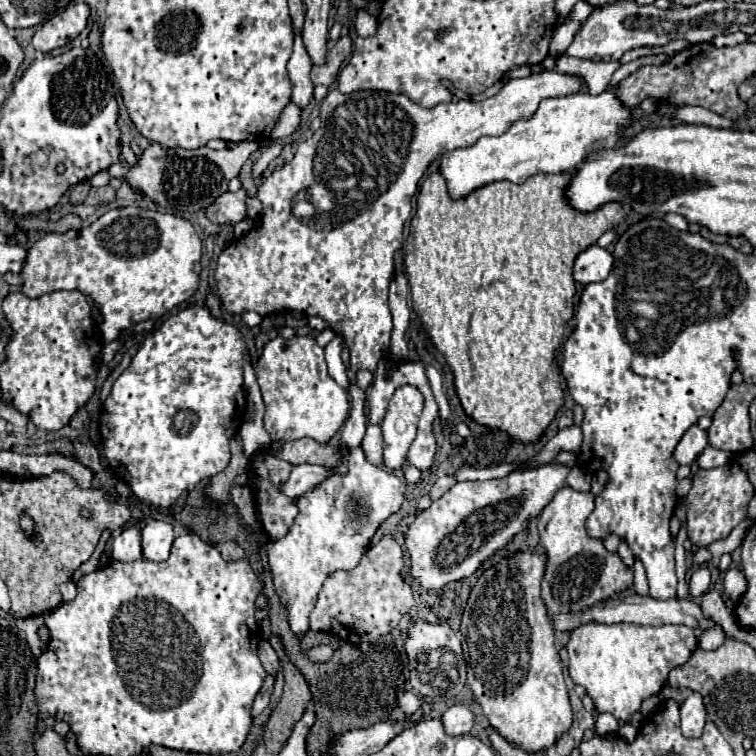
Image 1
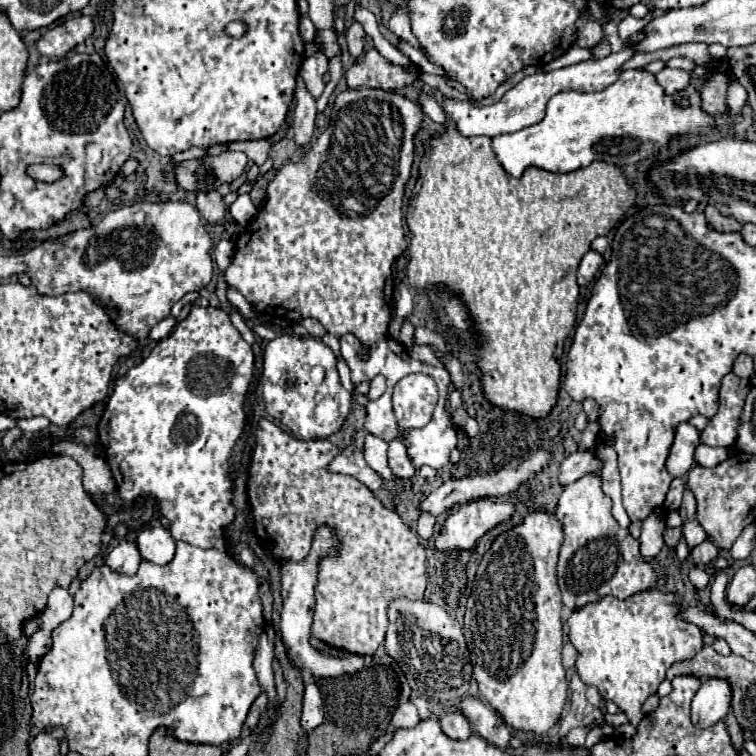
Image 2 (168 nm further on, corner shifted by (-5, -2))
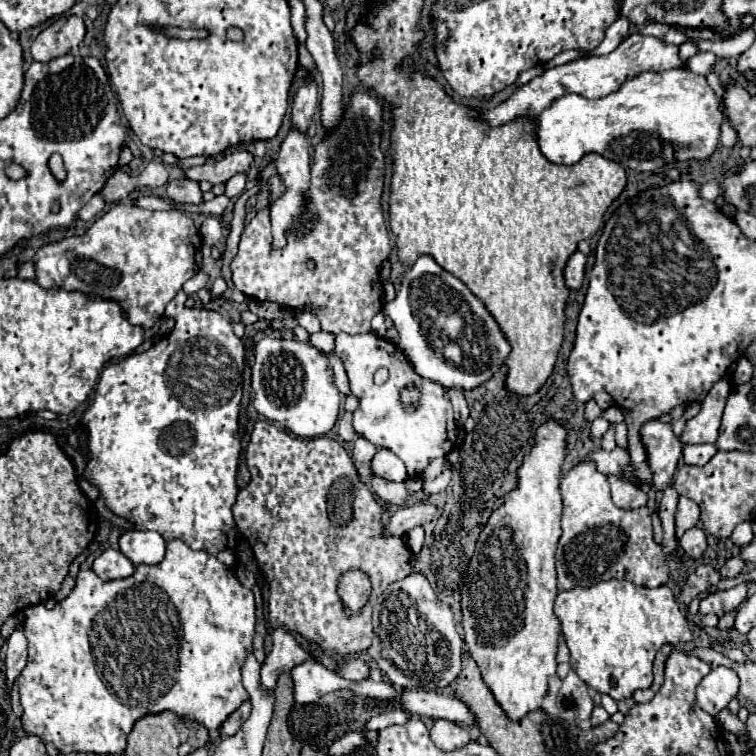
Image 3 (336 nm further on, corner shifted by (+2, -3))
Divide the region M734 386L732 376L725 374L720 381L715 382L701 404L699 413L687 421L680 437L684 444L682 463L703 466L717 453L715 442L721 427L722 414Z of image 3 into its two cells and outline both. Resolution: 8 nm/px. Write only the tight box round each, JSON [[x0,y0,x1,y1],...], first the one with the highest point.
[[680,374,734,444],[682,444,717,466]]

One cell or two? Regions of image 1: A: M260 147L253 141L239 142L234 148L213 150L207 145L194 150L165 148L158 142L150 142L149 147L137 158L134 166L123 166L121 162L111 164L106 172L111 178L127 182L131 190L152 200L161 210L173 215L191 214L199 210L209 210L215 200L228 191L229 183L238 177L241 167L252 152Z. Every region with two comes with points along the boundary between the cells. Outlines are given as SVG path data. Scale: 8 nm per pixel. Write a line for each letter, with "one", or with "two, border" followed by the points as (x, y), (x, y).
A: one

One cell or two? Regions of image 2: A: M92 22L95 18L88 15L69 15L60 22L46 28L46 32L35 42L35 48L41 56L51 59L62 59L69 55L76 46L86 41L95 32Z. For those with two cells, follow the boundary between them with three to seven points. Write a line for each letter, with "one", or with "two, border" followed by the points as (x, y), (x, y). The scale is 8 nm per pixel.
A: one

